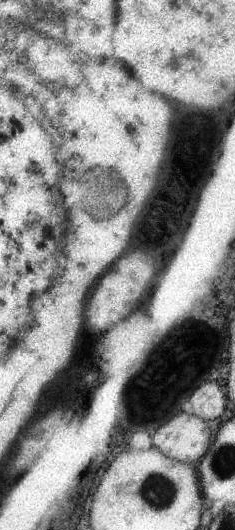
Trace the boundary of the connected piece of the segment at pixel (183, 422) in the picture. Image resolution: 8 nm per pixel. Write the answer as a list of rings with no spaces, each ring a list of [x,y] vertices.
[[[185,412],[165,423],[153,438],[161,452],[189,464],[199,463],[213,446],[209,421]]]

